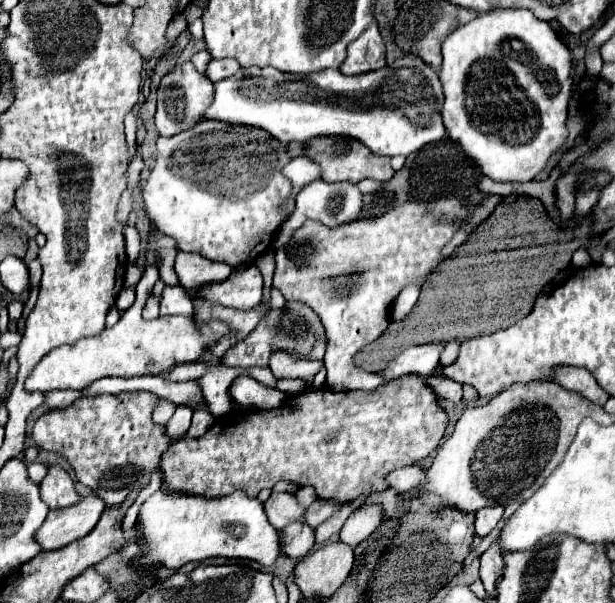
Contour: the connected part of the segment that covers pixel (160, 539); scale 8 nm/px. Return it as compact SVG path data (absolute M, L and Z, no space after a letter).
M156 491L138 513L138 529L144 533L142 549L144 555L140 557L140 565L166 565L168 569L180 569L184 563L190 561L204 561L208 557L234 557L234 559L252 559L264 567L272 567L280 555L278 531L266 519L264 507L258 499L246 497L242 491L236 491L228 497L206 499L206 497L192 497L168 491Z

